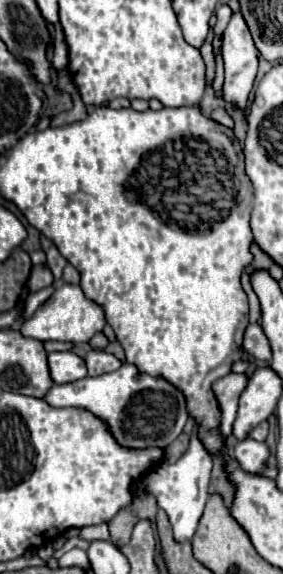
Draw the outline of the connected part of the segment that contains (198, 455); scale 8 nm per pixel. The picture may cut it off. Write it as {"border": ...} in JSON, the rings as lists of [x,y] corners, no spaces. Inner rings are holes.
{"border":[[[195,429],[191,433],[191,443],[187,453],[177,461],[177,463],[157,463],[151,467],[149,471],[149,479],[145,483],[145,491],[153,493],[157,497],[159,507],[169,515],[169,521],[173,525],[173,533],[175,539],[177,535],[181,535],[181,541],[191,541],[195,529],[197,529],[197,521],[203,513],[203,507],[209,499],[209,477],[211,477],[211,455],[205,453],[203,445],[199,443]],[[179,475],[179,477],[177,477]]]}

